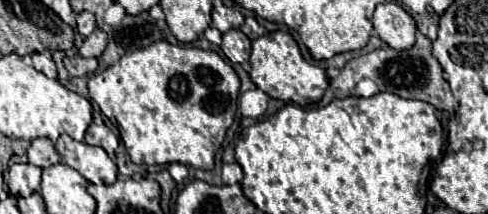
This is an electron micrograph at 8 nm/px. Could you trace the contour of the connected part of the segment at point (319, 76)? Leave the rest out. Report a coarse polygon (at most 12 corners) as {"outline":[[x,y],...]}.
{"outline":[[285,31],[255,39],[251,81],[273,99],[317,103],[325,71]]}

